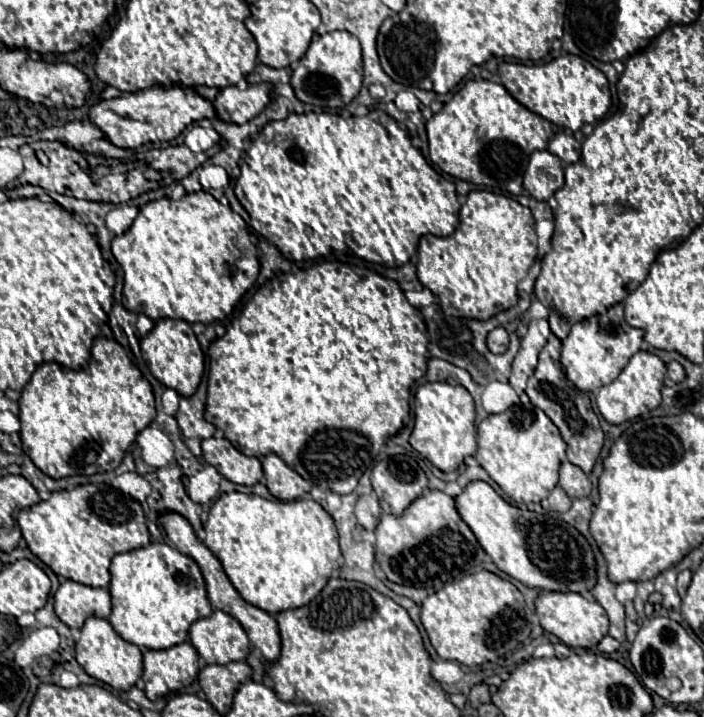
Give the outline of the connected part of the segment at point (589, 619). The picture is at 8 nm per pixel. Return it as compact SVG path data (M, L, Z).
M543 591L535 603L537 617L541 627L561 639L571 649L595 649L597 643L607 635L607 613L603 613L603 607L595 601L587 601L579 593L551 593Z

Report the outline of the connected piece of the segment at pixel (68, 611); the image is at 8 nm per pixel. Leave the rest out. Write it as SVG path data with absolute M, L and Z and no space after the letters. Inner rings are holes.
M63 581L55 593L55 613L67 627L81 629L85 619L95 615L107 619L111 615L109 589L95 589L75 581Z

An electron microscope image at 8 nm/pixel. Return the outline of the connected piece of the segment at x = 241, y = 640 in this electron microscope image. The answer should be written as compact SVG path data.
M213 611L213 615L195 621L189 629L189 641L209 665L245 661L251 653L245 629L223 611Z

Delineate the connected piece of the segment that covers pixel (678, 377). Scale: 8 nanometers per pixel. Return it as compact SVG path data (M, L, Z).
M669 363L667 365L667 377L665 377L665 385L675 385L681 383L685 379L685 371L679 363Z

